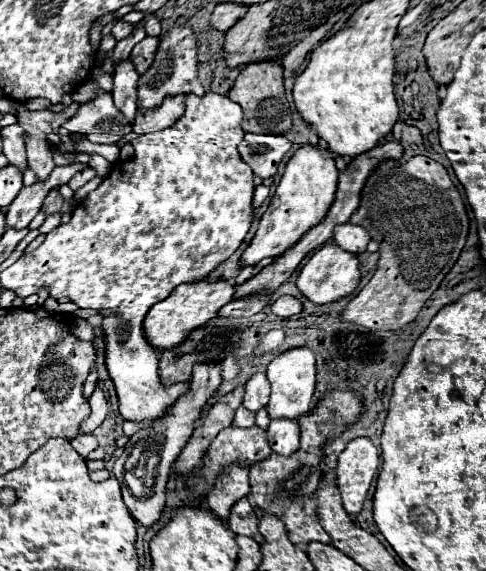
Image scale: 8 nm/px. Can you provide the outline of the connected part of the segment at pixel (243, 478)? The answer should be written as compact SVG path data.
M228 464L228 468L220 472L212 492L206 496L206 504L222 520L228 518L232 504L250 492L248 474L250 468L244 468L242 464Z

